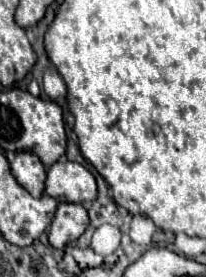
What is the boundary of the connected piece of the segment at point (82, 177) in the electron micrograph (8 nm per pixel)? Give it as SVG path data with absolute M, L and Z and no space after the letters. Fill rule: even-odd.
M55 163L47 171L45 193L57 201L93 203L97 199L97 183L79 163Z

